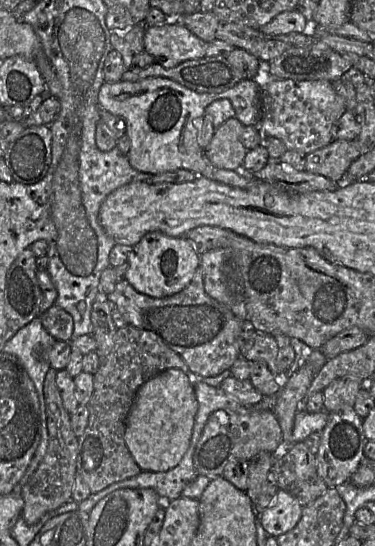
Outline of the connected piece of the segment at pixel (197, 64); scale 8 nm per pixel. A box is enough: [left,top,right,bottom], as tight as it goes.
[121,57,245,93]

